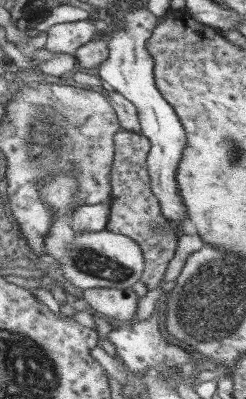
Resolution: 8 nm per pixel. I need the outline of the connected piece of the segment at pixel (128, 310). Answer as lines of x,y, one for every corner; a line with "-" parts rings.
131,288
87,289
83,292
83,298
89,303
92,312
119,321
133,318
139,308
139,296

